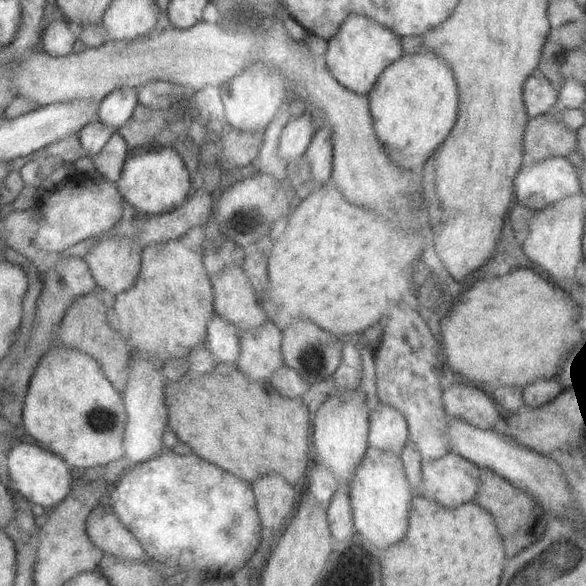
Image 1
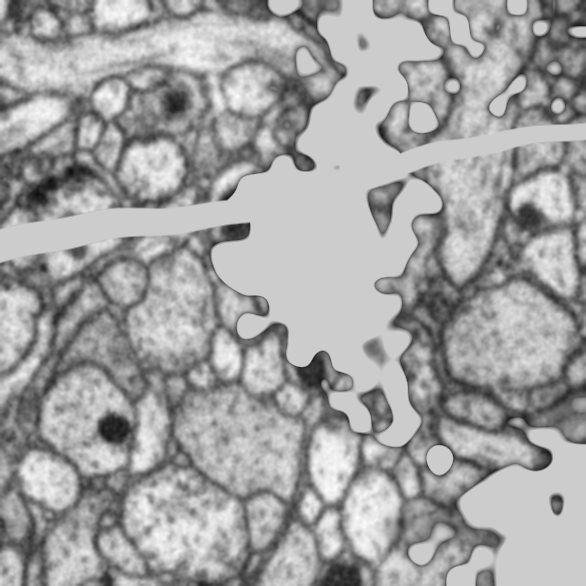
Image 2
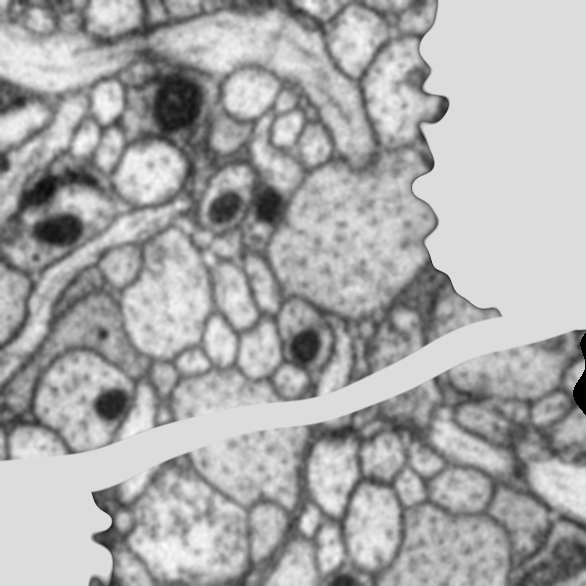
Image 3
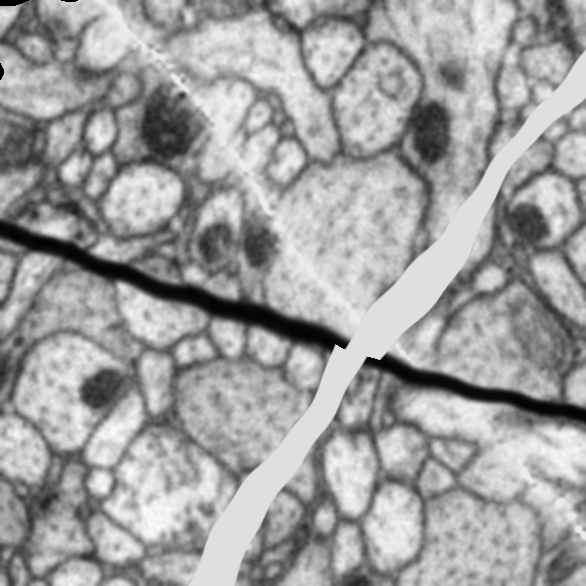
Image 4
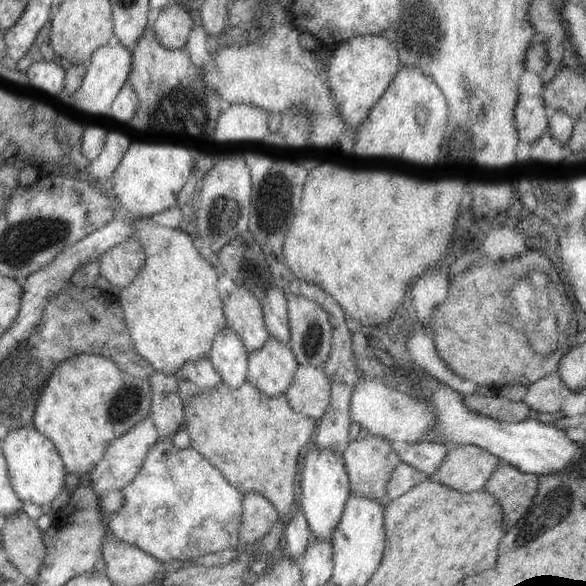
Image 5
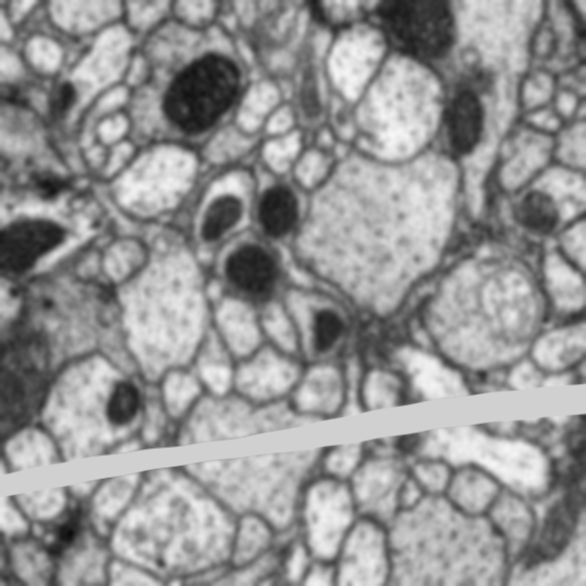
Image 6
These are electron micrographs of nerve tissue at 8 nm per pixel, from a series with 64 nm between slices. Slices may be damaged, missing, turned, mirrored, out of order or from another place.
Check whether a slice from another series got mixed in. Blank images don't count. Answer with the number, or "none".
none

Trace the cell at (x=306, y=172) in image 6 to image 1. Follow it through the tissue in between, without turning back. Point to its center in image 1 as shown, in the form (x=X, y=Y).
(x=320, y=154)

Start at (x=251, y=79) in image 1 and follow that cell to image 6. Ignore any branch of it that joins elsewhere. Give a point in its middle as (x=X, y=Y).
(x=260, y=100)

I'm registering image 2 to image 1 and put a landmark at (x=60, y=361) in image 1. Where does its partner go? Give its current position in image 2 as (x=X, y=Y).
(x=76, y=370)

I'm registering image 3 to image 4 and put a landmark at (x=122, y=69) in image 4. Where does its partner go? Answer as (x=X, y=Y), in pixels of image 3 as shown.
(x=128, y=48)

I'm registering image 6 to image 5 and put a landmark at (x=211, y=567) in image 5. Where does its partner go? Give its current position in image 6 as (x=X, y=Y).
(x=208, y=585)

